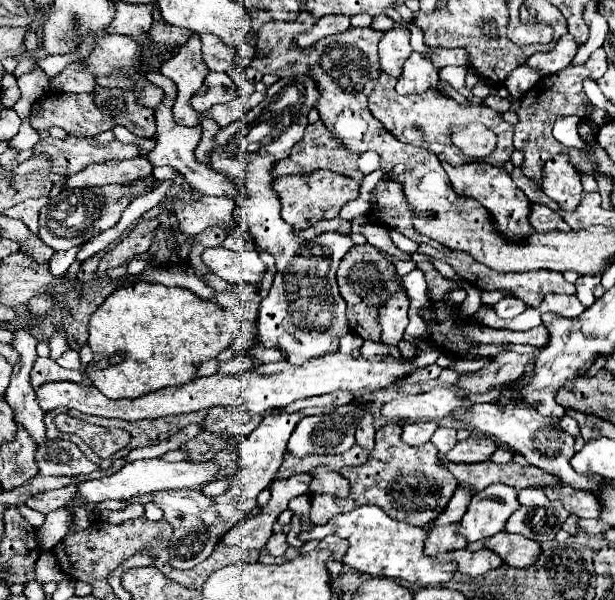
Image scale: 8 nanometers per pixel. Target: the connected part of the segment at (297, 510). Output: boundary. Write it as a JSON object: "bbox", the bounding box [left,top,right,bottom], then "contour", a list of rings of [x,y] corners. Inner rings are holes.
{"bbox":[289,496,313,532],"contour":[[[297,496],[289,502],[289,512],[297,518],[301,518],[301,532],[309,530],[313,524],[309,520],[309,506],[307,506],[307,496]]]}

